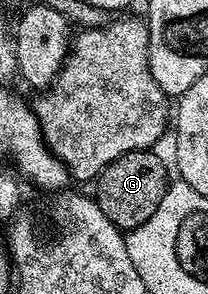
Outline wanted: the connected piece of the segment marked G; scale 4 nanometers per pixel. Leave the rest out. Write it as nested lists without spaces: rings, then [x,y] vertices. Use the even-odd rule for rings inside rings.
[[[135,149],[118,159],[114,159],[101,171],[99,177],[95,178],[96,193],[94,200],[110,219],[122,231],[138,228],[162,203],[162,195],[166,195],[170,184],[168,169],[164,166],[162,158],[152,149]]]

